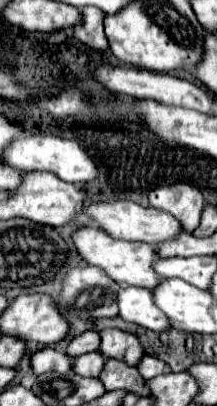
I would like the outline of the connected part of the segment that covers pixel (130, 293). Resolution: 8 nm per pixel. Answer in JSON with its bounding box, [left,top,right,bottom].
[117,286,171,332]

